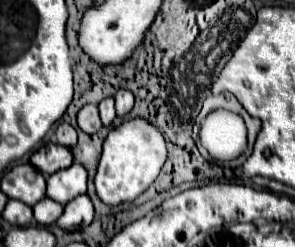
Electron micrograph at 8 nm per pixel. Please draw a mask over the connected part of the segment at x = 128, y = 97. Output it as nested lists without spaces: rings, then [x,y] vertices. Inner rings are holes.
[[[118,90],[114,98],[116,98],[116,114],[118,116],[124,116],[126,112],[132,110],[134,94],[130,94],[130,90]]]

